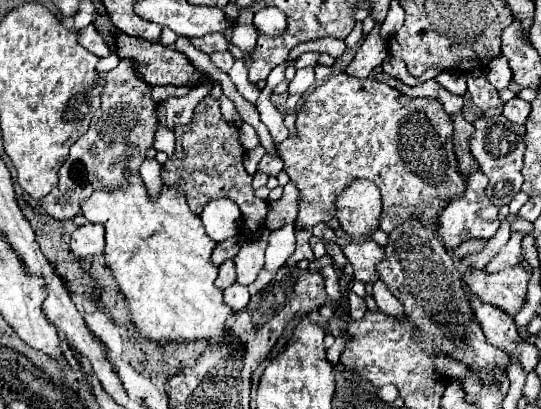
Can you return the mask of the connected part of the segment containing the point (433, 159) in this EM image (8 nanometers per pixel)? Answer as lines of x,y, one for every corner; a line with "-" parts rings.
346,74
330,76
328,82
314,88
304,100
304,104
298,108
296,136
290,136
282,144
278,144
278,154
284,162
284,172
290,176
290,180
300,192
298,218
294,222
296,250
286,264
296,264
300,260
316,260
308,244
308,238
312,236
312,226
316,222
334,218
334,200
354,178
366,178
378,186
382,194
382,216
378,220
380,230
392,232
396,224
402,224
404,220
416,216
426,228
436,232
436,212
440,210
440,204
444,204
448,196
458,196
460,188
464,188
464,180
460,180
458,162
452,150
452,134
452,122
438,100
408,98
398,90
380,84
372,78
358,80

